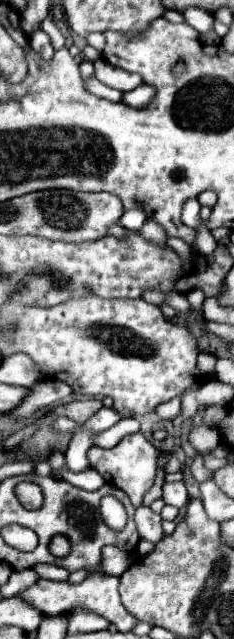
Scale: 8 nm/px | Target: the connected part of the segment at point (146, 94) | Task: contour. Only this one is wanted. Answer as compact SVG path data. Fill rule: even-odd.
M140 84L138 88L134 88L134 90L130 90L130 92L124 92L122 102L138 108L138 106L148 104L148 102L152 100L152 96L154 96L154 88L152 88L152 86L146 86L146 84Z

